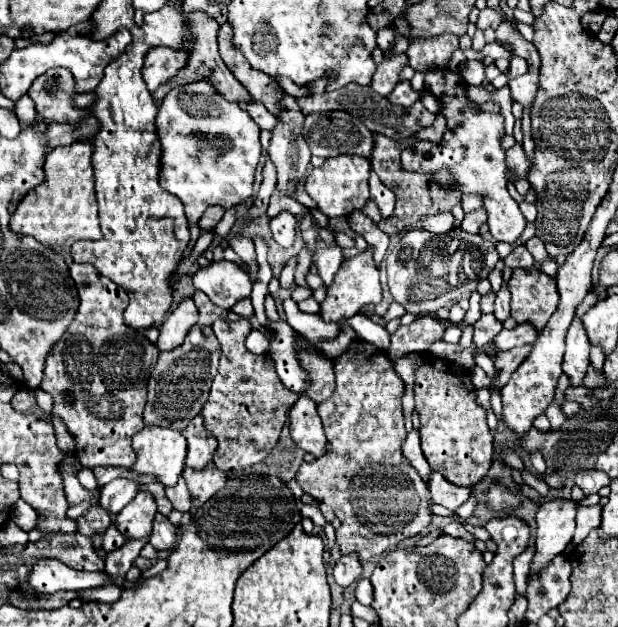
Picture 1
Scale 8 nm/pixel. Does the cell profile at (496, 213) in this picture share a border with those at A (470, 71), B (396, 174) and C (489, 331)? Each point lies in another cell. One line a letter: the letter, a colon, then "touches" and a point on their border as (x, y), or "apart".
A: touches (462, 78)
B: touches (400, 158)
C: apart

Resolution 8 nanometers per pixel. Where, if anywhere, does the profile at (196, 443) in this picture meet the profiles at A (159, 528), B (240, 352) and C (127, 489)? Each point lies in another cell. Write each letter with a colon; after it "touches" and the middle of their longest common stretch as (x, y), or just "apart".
A: apart
B: touches (210, 434)
C: apart

